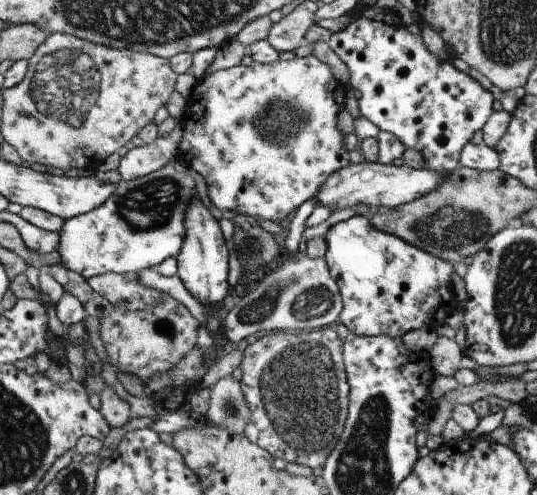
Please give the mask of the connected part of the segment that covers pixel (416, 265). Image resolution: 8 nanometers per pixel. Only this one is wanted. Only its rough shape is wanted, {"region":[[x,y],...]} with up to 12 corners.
{"region":[[362,215],[325,259],[355,335],[435,330],[454,265]]}

